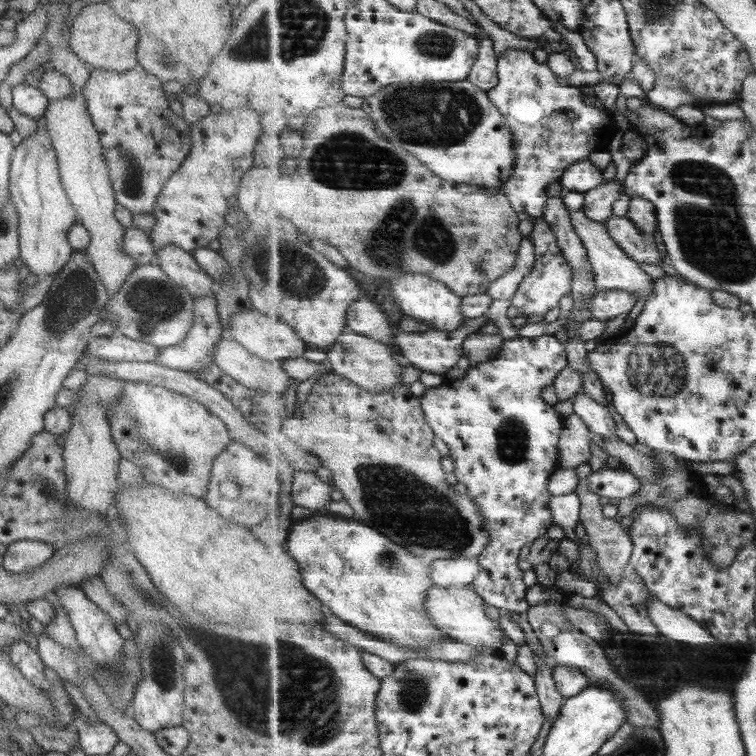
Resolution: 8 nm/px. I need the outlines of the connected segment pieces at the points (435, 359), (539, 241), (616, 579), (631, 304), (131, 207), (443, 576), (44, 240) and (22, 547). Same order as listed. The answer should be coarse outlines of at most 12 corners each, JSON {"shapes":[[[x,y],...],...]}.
{"shapes":[[[468,318],[453,332],[433,328],[396,336],[402,358],[420,371],[445,374],[464,342],[490,318]],[[535,219],[535,263],[512,302],[545,317],[572,294],[574,268],[552,226]],[[593,468],[578,470],[580,522],[600,570],[618,586],[634,551],[630,529],[604,515],[587,486]],[[601,290],[591,299],[592,318],[603,321],[629,314],[636,296]],[[139,64],[82,86],[116,204],[151,213],[190,125]],[[480,558],[437,559],[434,585],[466,587],[481,570]],[[44,114],[15,146],[9,197],[31,283],[64,267],[76,216]],[[43,541],[6,544],[1,564],[22,573],[43,564],[54,550]]]}

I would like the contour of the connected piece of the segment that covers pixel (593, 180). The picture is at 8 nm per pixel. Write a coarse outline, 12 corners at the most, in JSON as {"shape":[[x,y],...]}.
{"shape":[[589,160],[560,178],[567,190],[588,193],[603,183],[603,168]]}

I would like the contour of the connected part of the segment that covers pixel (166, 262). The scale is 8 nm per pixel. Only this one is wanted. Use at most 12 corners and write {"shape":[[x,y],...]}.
{"shape":[[168,244],[153,262],[192,297],[215,281],[191,252]]}

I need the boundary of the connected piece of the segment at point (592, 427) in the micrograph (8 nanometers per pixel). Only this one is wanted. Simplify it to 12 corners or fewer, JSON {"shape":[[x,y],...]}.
{"shape":[[585,390],[575,395],[575,414],[602,438],[615,435],[617,424],[606,406]]}

